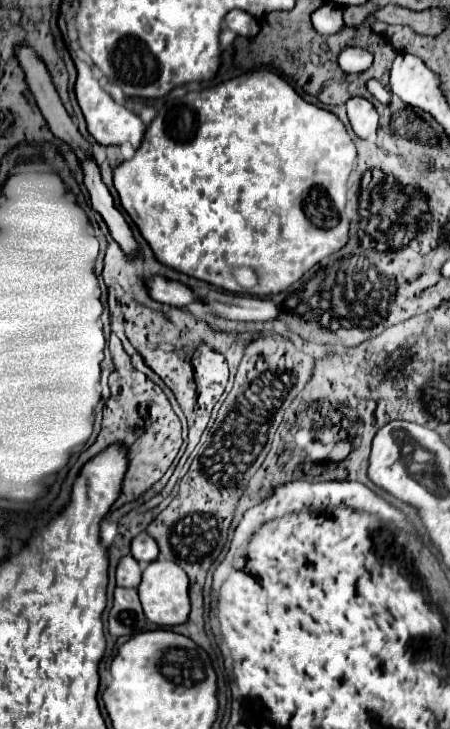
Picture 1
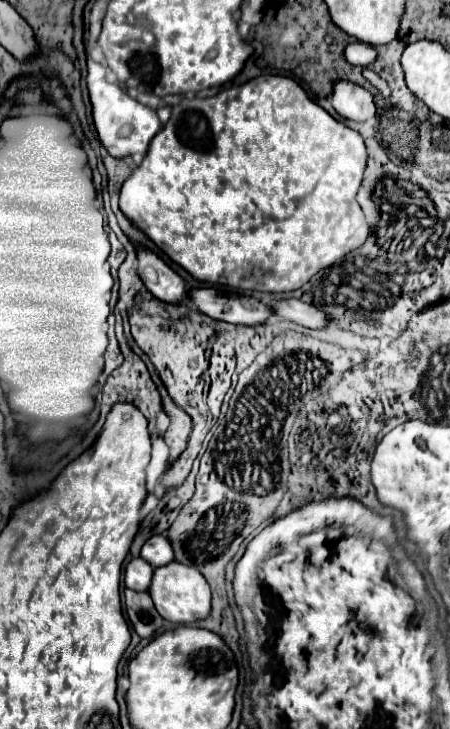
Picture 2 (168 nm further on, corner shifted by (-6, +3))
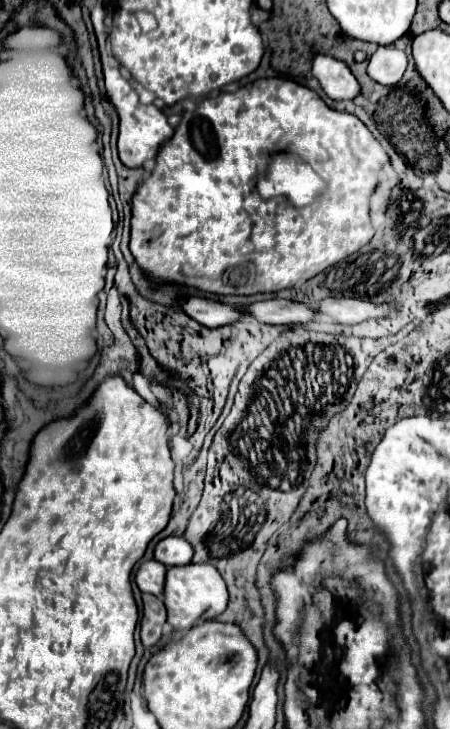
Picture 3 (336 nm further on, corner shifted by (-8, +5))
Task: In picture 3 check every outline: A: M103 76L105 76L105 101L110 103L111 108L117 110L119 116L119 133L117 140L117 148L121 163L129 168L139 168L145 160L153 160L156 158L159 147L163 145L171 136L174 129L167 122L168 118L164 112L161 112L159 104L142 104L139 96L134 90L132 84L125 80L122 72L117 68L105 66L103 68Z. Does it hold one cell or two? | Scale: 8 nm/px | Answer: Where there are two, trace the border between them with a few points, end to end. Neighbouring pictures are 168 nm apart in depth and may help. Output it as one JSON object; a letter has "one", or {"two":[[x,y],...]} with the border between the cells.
{"A":"one"}

